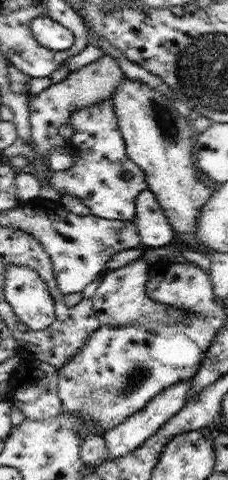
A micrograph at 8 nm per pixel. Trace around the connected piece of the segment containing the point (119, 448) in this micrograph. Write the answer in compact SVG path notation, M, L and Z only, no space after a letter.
M183 379L179 383L163 389L153 399L149 400L149 403L143 409L127 417L123 423L109 429L103 436L110 458L115 459L127 455L127 453L141 446L151 435L154 435L159 427L162 427L167 420L171 419L171 416L176 415L185 406L189 390L191 390L191 379Z

